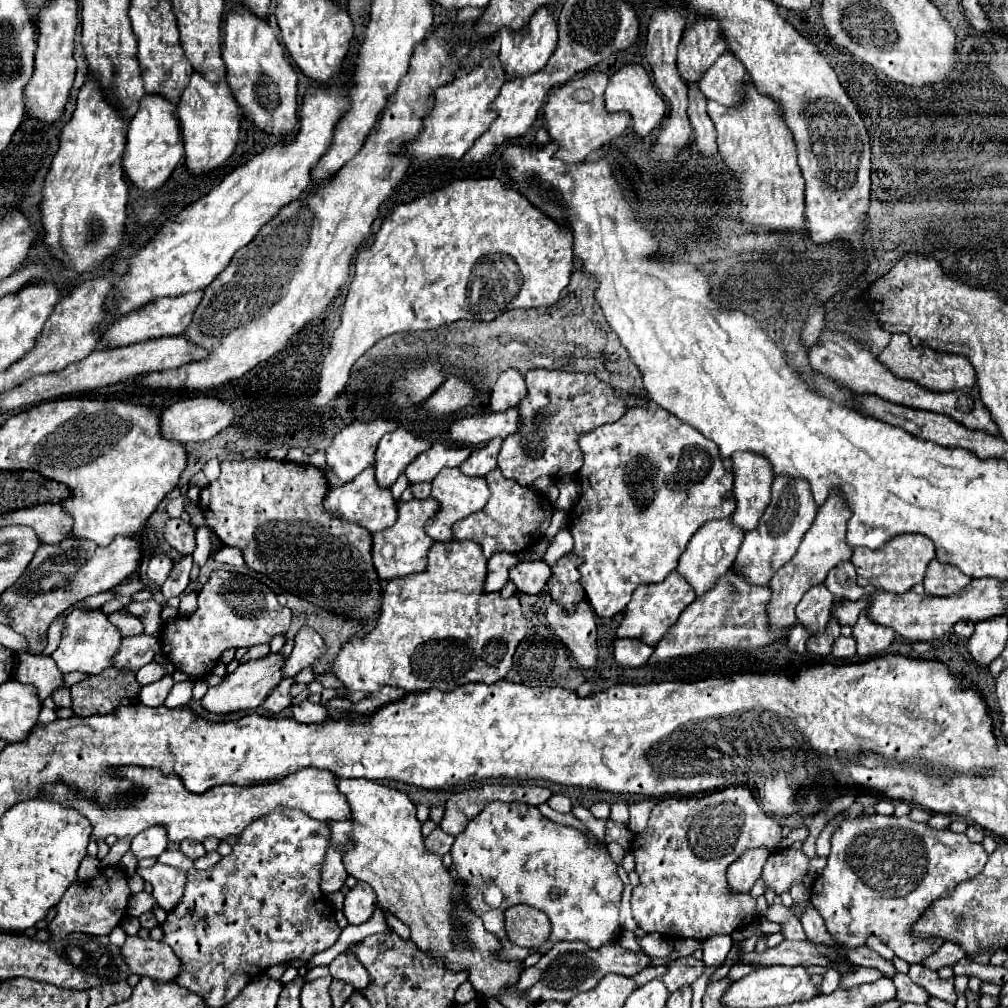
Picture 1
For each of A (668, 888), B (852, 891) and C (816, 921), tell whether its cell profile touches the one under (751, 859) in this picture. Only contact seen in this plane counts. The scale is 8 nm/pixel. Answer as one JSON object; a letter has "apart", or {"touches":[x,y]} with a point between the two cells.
{"A":{"touches":[735,860]},"B":"apart","C":"apart"}

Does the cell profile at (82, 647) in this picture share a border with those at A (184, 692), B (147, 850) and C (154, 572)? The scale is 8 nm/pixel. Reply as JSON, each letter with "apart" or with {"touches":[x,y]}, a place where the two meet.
{"A":"apart","B":"apart","C":"apart"}

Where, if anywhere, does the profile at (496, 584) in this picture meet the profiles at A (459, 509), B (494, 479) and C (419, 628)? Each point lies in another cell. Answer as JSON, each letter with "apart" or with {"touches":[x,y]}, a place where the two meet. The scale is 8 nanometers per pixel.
{"A":"apart","B":{"touches":[500,552]},"C":{"touches":[483,581]}}

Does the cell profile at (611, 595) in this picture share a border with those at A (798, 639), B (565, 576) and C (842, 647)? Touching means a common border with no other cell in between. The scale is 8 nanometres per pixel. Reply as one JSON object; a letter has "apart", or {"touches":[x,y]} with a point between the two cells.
{"A":"apart","B":{"touches":[580,573]},"C":"apart"}

